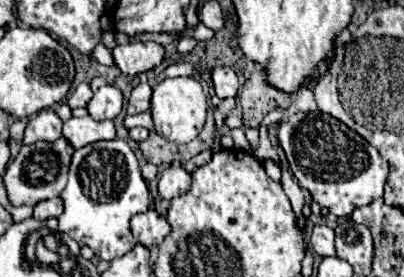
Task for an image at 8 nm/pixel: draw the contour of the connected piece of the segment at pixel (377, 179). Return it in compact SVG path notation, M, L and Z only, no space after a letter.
M294 112L292 116L288 116L288 120L278 124L276 134L282 150L286 152L290 170L296 176L298 184L304 190L308 190L322 208L328 208L330 214L344 218L344 216L350 216L354 208L366 206L372 200L382 198L384 184L388 178L388 162L378 154L376 148L372 148L360 134L350 130L344 122L324 112Z

